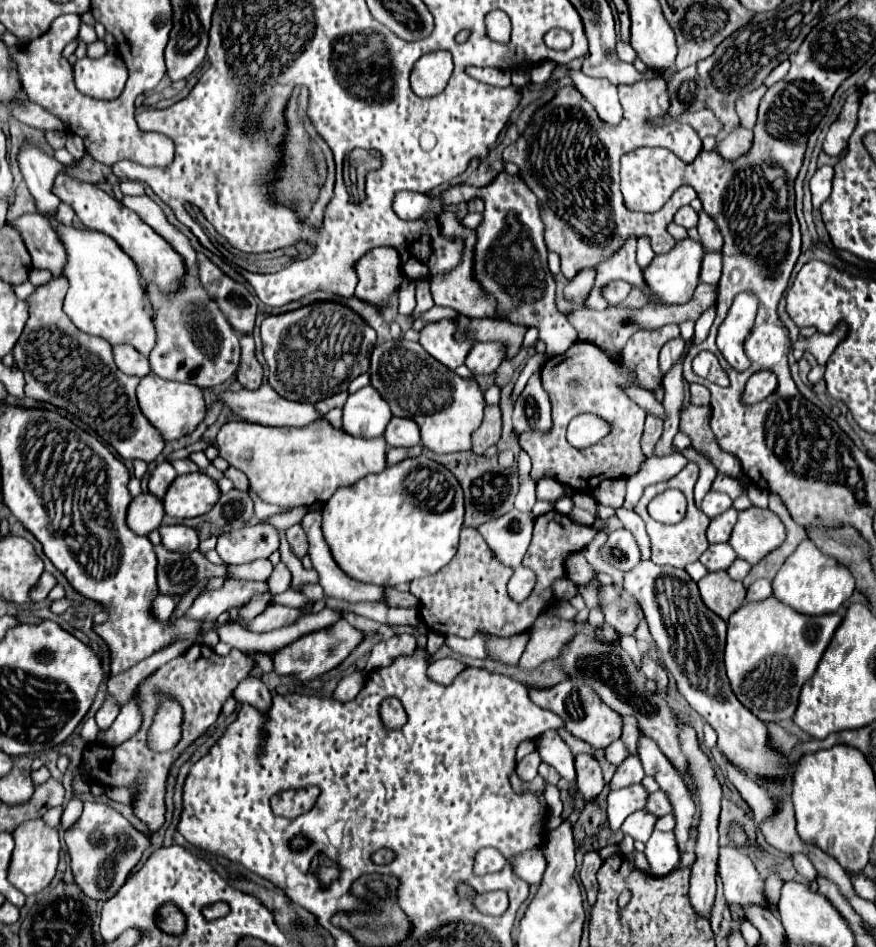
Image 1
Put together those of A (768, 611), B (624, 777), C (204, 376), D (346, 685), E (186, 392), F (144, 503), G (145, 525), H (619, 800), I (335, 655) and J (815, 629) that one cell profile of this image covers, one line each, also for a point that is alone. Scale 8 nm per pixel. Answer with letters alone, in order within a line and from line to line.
A J
B
C
D
E
F G
H
I

